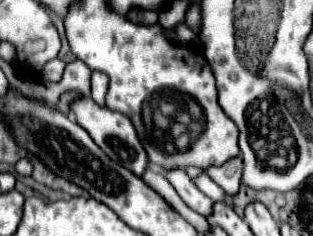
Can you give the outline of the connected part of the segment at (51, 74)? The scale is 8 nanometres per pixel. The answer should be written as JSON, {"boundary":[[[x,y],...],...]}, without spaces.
{"boundary":[[[53,59],[53,61],[49,61],[49,63],[41,69],[41,77],[47,79],[47,81],[59,81],[65,67],[66,63],[61,61],[61,59]]]}

